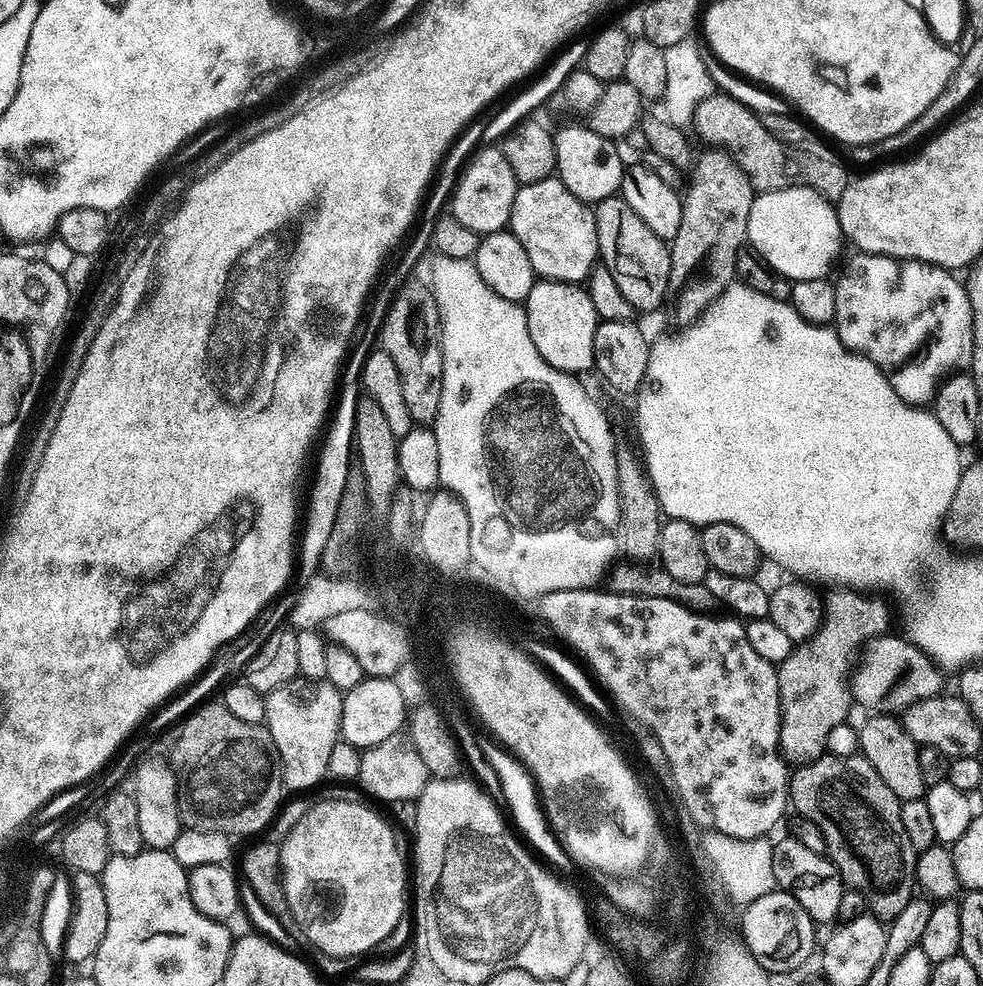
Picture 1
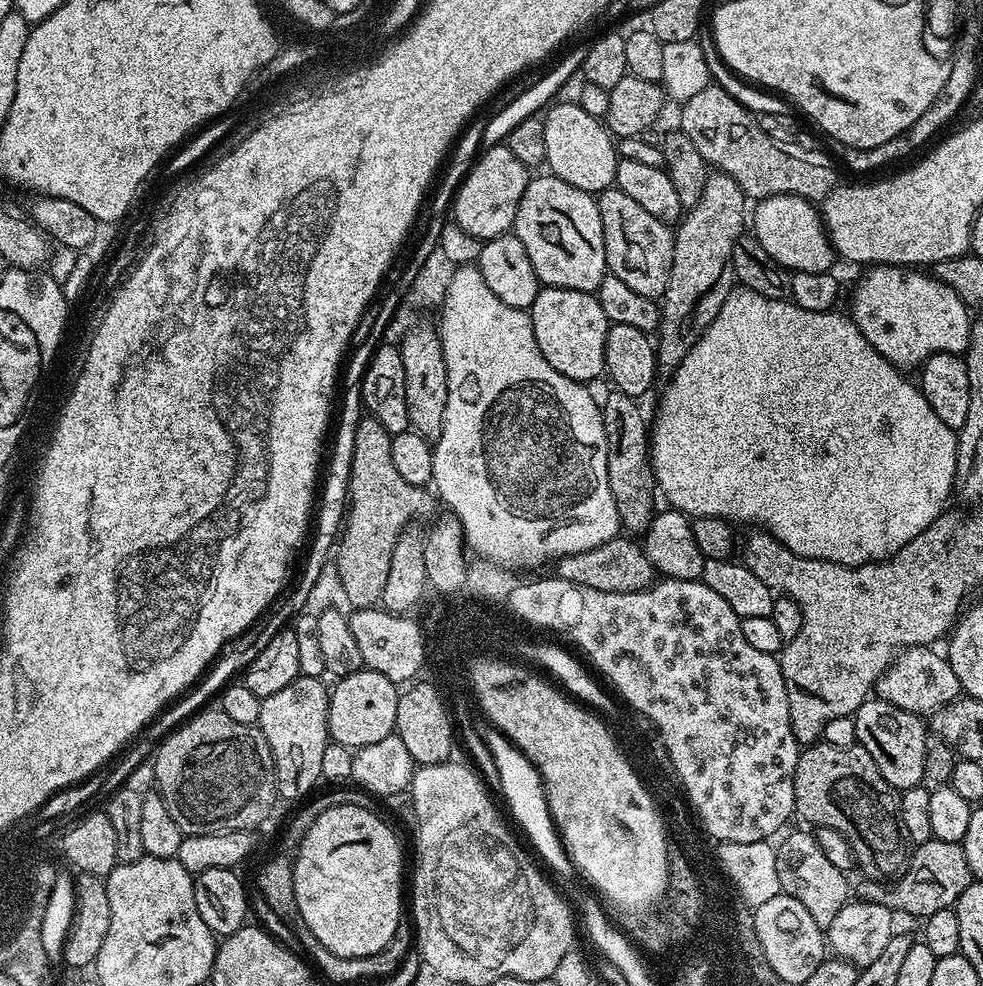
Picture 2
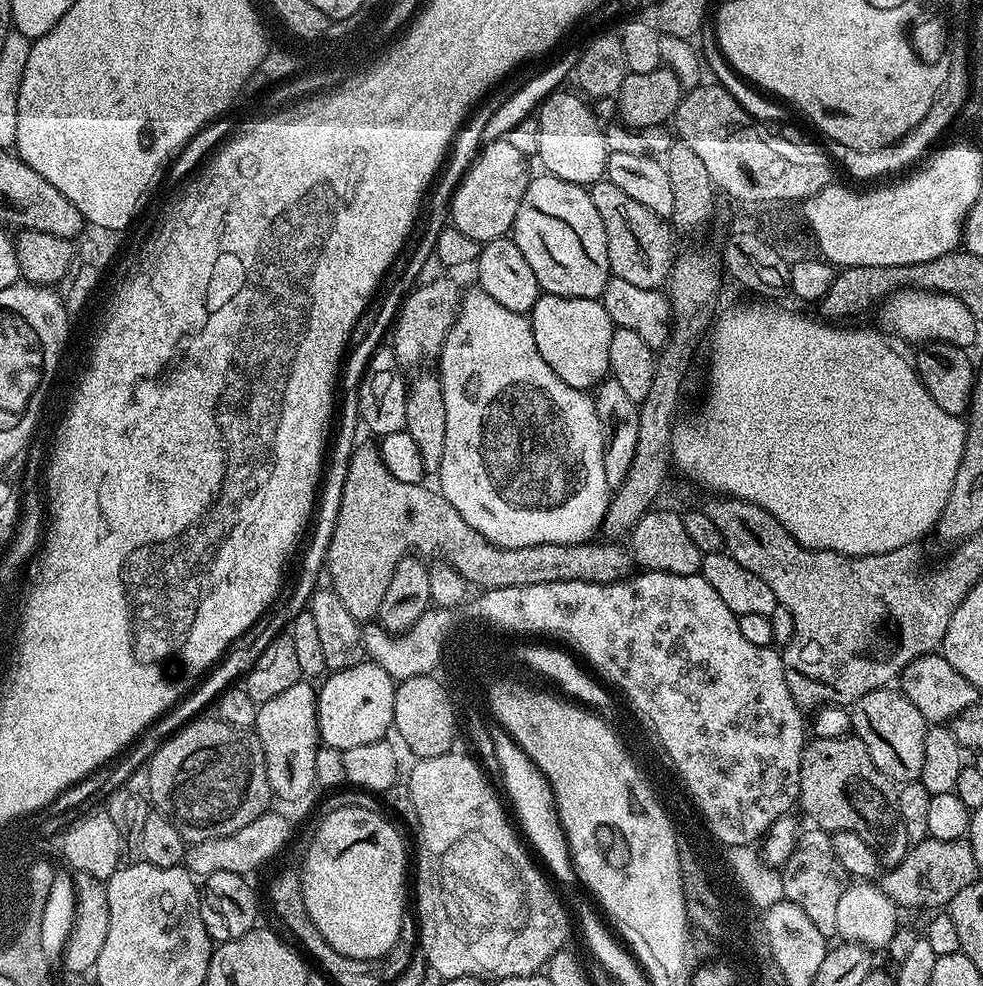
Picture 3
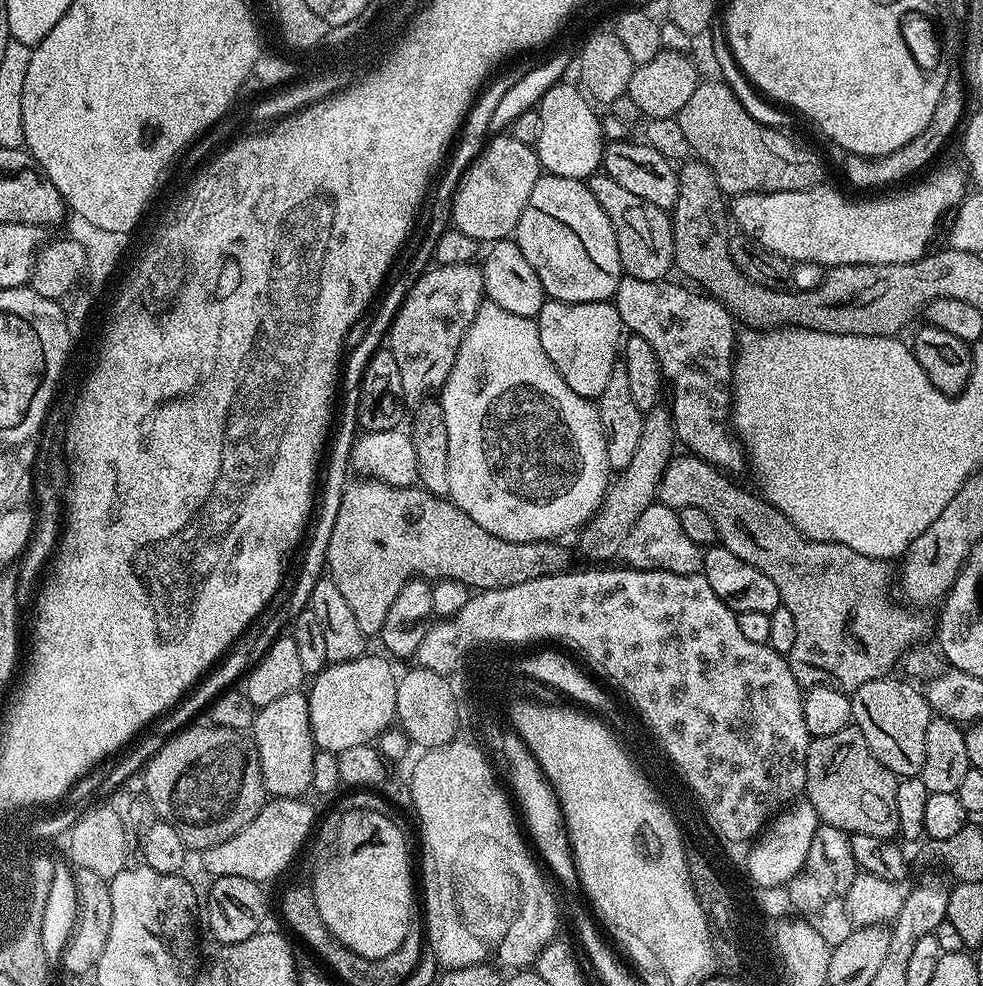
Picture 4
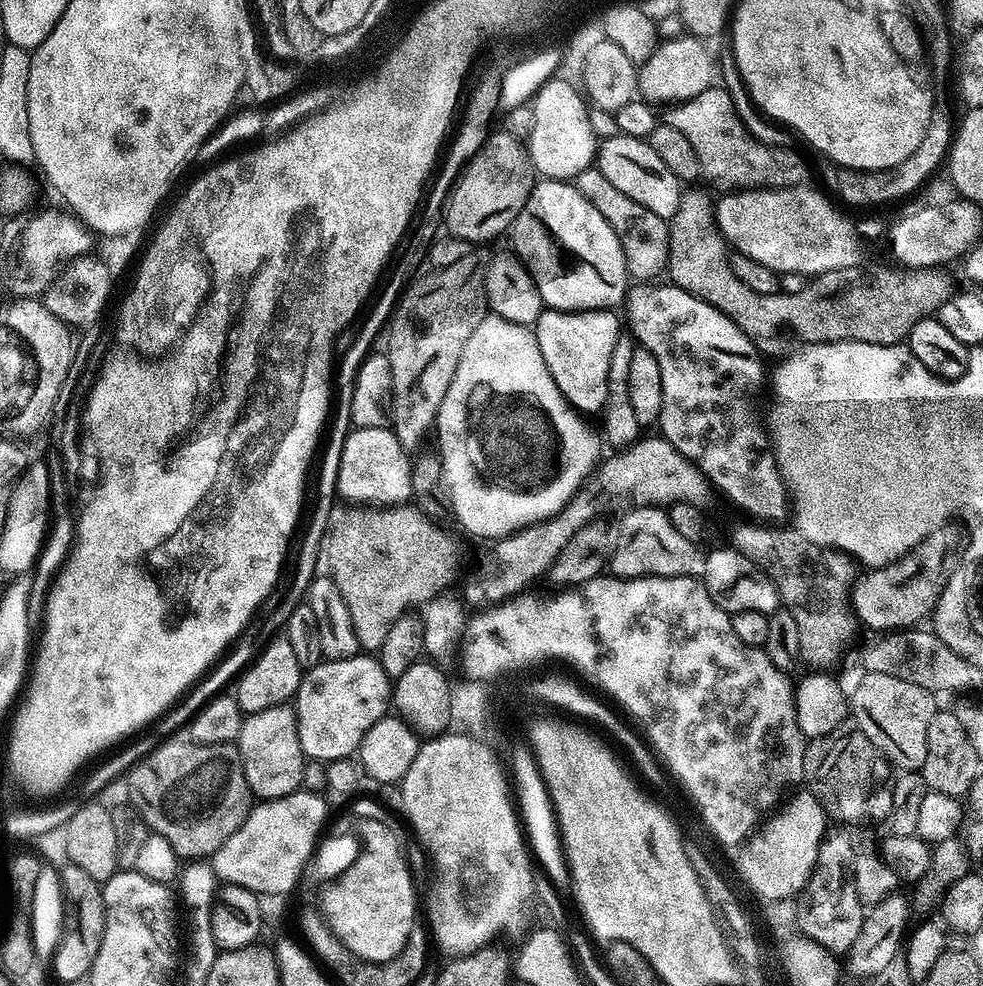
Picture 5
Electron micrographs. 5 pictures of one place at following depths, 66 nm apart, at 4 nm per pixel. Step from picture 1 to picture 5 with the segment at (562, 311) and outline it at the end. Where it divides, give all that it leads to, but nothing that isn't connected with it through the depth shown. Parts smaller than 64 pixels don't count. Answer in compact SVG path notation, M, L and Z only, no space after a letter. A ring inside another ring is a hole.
M549 308L540 313L534 325L542 362L554 378L558 390L581 414L599 413L606 402L610 356L622 335L622 320L606 308L586 308L583 312L559 312Z

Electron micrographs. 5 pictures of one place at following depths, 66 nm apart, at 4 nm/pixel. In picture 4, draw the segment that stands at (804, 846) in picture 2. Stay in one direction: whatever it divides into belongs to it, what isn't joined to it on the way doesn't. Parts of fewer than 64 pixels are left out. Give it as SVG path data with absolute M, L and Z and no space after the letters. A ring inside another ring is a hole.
M821 823L814 838L808 842L806 862L800 871L787 881L786 887L799 919L812 926L828 945L835 946L850 938L854 925L846 910L846 896L850 890L850 882L854 882L857 875L856 859L850 850L849 833Z

